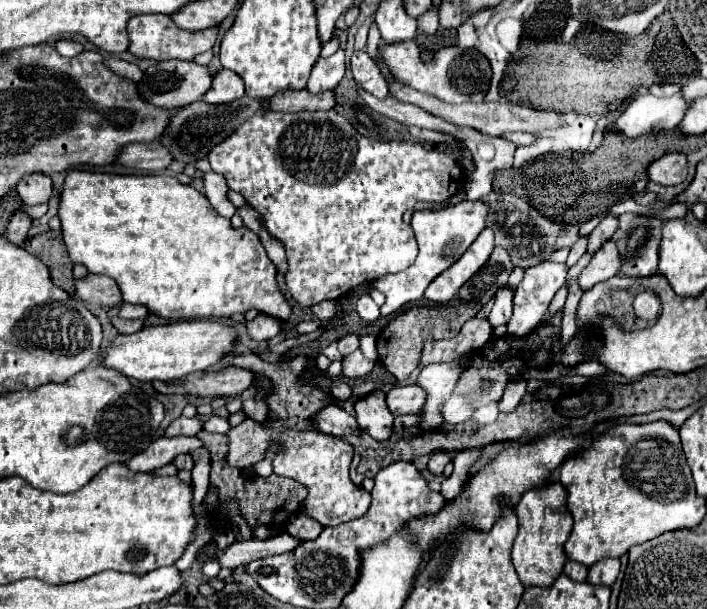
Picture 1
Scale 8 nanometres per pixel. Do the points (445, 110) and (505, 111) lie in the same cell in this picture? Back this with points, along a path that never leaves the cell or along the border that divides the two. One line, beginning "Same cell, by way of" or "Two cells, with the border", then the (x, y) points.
Same cell, by way of (486, 114)

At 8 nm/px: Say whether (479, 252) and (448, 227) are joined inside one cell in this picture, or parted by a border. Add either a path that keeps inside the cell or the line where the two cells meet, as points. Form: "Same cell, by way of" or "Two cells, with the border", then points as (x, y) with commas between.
Two cells, with the border (424, 297), (424, 293), (430, 287), (431, 282), (437, 276), (446, 272), (447, 268), (455, 264), (486, 227)

